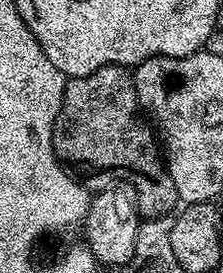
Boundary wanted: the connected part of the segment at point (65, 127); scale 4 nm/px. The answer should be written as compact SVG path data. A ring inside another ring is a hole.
M117 65L101 67L84 77L67 78L66 88L62 94L62 104L54 122L52 145L54 155L60 161L75 159L76 162L87 163L98 171L115 171L116 174L123 175L131 183L129 186L132 188L132 198L139 216L146 219L161 219L169 216L179 206L180 200L172 177L169 176L169 169L164 162L155 128L148 122L144 108L138 101L138 94L134 88L134 76L125 67Z

